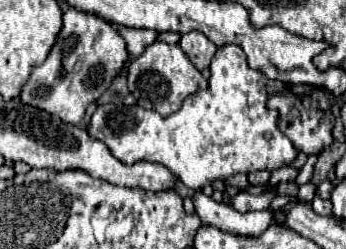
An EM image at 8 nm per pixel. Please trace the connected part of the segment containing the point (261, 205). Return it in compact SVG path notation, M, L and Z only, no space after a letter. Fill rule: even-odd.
M267 189L261 195L251 195L247 191L241 191L229 199L229 205L239 211L239 213L249 213L249 211L263 211L269 207L269 203L277 197L277 189Z

